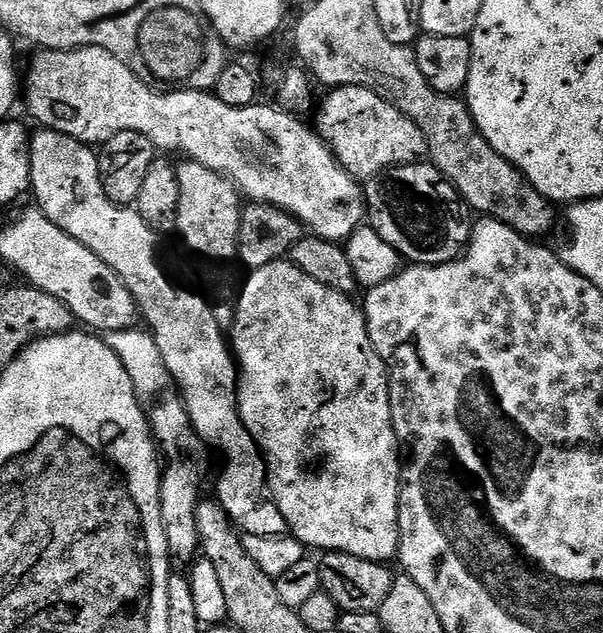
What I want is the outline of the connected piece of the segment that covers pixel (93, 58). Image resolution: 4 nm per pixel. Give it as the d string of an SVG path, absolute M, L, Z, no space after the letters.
M84 46L83 49L45 49L35 54L37 57L28 65L28 78L22 81L22 101L28 104L28 113L37 121L37 126L45 129L53 129L59 133L70 135L74 139L84 142L86 145L99 147L104 142L109 141L114 135L118 135L122 131L134 131L138 135L146 135L146 139L150 139L157 150L168 153L185 153L183 156L190 161L196 161L202 167L206 167L215 173L221 173L222 176L228 178L237 190L249 202L265 201L267 205L276 205L280 209L287 211L292 217L295 217L305 230L310 231L311 236L320 237L324 241L343 242L354 230L361 228L363 219L366 217L366 205L362 200L361 190L356 189L357 182L354 180L353 174L345 169L331 152L315 136L308 134L306 126L302 125L298 118L291 112L285 111L283 108L277 107L275 104L263 105L257 103L250 107L226 107L226 103L222 103L222 99L218 99L215 92L205 91L203 89L173 89L171 91L161 91L159 88L153 87L148 82L143 81L138 75L134 75L134 71L130 71L130 67L126 67L126 63L122 63L122 59L114 59L114 55L110 55L110 51L99 49L98 47Z

